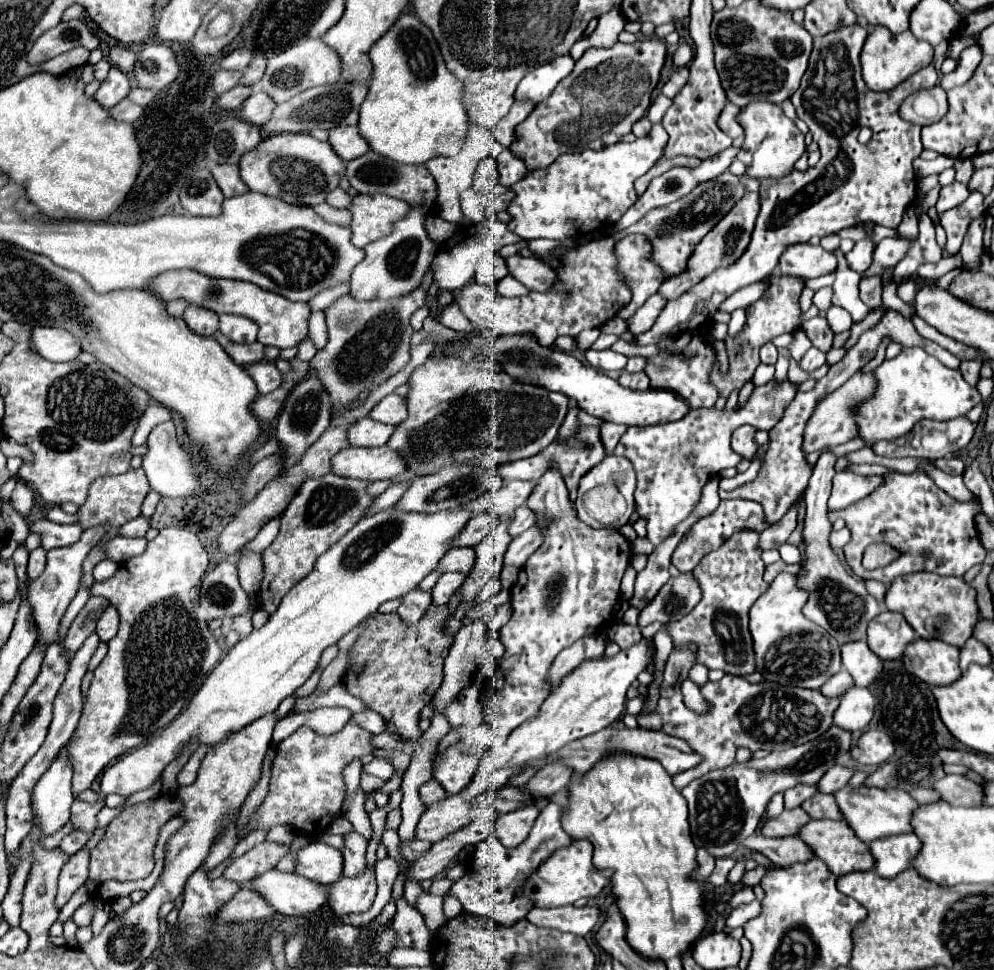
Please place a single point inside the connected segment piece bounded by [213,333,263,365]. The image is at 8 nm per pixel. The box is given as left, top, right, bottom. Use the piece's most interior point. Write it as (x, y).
(242, 354)

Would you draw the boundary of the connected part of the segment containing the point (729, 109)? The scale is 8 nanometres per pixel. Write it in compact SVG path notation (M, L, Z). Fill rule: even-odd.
M727 103L719 115L719 127L723 133L727 133L731 139L737 139L743 135L743 127L737 123L735 115L739 113L739 107L735 107L733 103Z

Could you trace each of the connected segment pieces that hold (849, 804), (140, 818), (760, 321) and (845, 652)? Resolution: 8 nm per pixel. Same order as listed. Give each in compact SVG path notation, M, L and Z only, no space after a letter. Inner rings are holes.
M843 787L843 789L835 791L835 797L837 797L839 809L845 815L847 823L853 827L853 831L865 843L871 843L871 841L883 839L883 837L891 837L891 835L913 833L911 817L919 809L919 801L915 801L907 791L899 791L899 789L883 791L883 789L875 789L875 787L857 787L857 789Z
M161 795L157 799L149 799L143 803L127 805L107 827L105 835L97 843L97 847L91 851L91 863L89 863L89 879L95 883L103 881L135 881L149 875L153 869L153 849L159 837L159 829L163 823L175 817L175 811L179 811L179 799L173 795Z
M771 275L769 277L769 289L767 293L753 305L747 307L747 321L741 333L735 337L723 339L725 351L729 355L729 369L725 375L719 371L719 361L715 359L715 367L711 367L711 385L717 387L719 397L729 397L733 391L739 391L747 381L753 379L753 373L759 365L759 349L763 343L783 335L783 333L795 333L801 325L801 309L799 309L799 297L803 291L803 279L785 277L785 275Z
M865 641L843 645L841 657L843 657L843 667L851 673L857 687L873 685L883 673L883 661L867 647Z

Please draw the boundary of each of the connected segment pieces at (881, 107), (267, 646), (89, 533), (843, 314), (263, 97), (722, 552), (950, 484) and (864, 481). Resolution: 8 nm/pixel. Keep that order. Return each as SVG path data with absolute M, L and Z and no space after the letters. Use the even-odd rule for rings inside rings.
M855 23L813 41L809 67L791 101L797 109L797 117L809 125L813 141L821 149L819 163L807 171L791 169L791 175L783 175L783 179L763 179L759 189L761 211L743 257L729 267L715 269L679 299L669 301L655 325L635 335L635 345L659 343L659 339L675 335L675 331L683 331L683 327L703 327L703 323L711 323L715 311L729 295L769 277L777 269L779 255L783 255L791 243L827 237L839 229L863 225L867 221L891 229L901 223L903 213L917 195L913 159L923 151L923 145L921 127L903 121L899 117L899 107L911 93L937 85L937 73L931 65L891 91L867 91L859 65L865 37L867 27ZM861 127L873 131L871 145L861 145L857 141Z
M389 507L373 517L361 519L337 545L333 545L327 553L323 553L317 559L315 569L283 597L277 611L261 629L253 629L247 637L243 637L235 647L229 649L229 653L215 665L215 669L209 673L203 687L195 693L195 697L183 709L183 713L171 725L165 727L163 735L159 735L145 747L125 753L105 769L101 777L101 795L133 795L141 789L147 789L155 783L155 779L161 777L163 769L179 755L183 745L189 743L193 737L199 737L199 743L207 743L213 747L233 731L239 731L251 721L267 713L273 713L285 697L293 695L295 689L299 689L311 677L311 673L317 669L321 653L329 645L335 645L363 619L377 613L379 605L383 605L385 601L401 599L401 595L407 595L407 591L415 589L421 583L421 579L437 567L439 559L451 549L451 539L465 527L467 519L471 519L471 513L465 509L437 513L405 513L397 511L395 507Z
M105 525L87 529L83 533L83 537L75 545L47 551L47 567L41 573L41 577L37 577L35 581L31 581L29 593L27 593L27 601L31 605L33 619L35 619L35 625L39 629L37 645L51 645L51 643L59 641L59 625L61 625L61 619L63 619L69 603L73 601L73 597L75 597L75 593L79 589L81 573L83 573L83 561L85 561L87 553L103 539L103 533L105 533L103 527Z
M833 305L831 311L827 311L827 317L825 317L825 319L827 319L829 327L831 327L835 333L847 331L847 329L851 329L851 325L853 325L851 315L849 315L843 307L837 307L837 305Z
M257 89L243 101L243 107L239 109L239 119L261 127L265 121L269 121L273 109L275 109L275 101L267 97L267 93Z
M739 531L717 551L707 553L695 567L693 577L703 591L703 599L695 609L677 623L671 623L675 645L695 641L699 645L697 663L709 669L721 669L731 675L749 675L755 671L755 651L749 633L749 609L767 591L763 581L765 565L761 561L759 535L755 531Z
M925 465L929 477L947 493L951 495L955 501L971 501L973 499L973 493L963 485L963 479L961 475L949 475L949 473L943 473L941 469L935 469L931 465Z
M841 471L833 477L833 489L831 489L831 497L829 497L829 509L845 509L853 503L857 503L859 499L867 497L871 491L875 491L879 485L883 483L881 477L863 477L863 475L855 475L855 473L847 473Z

